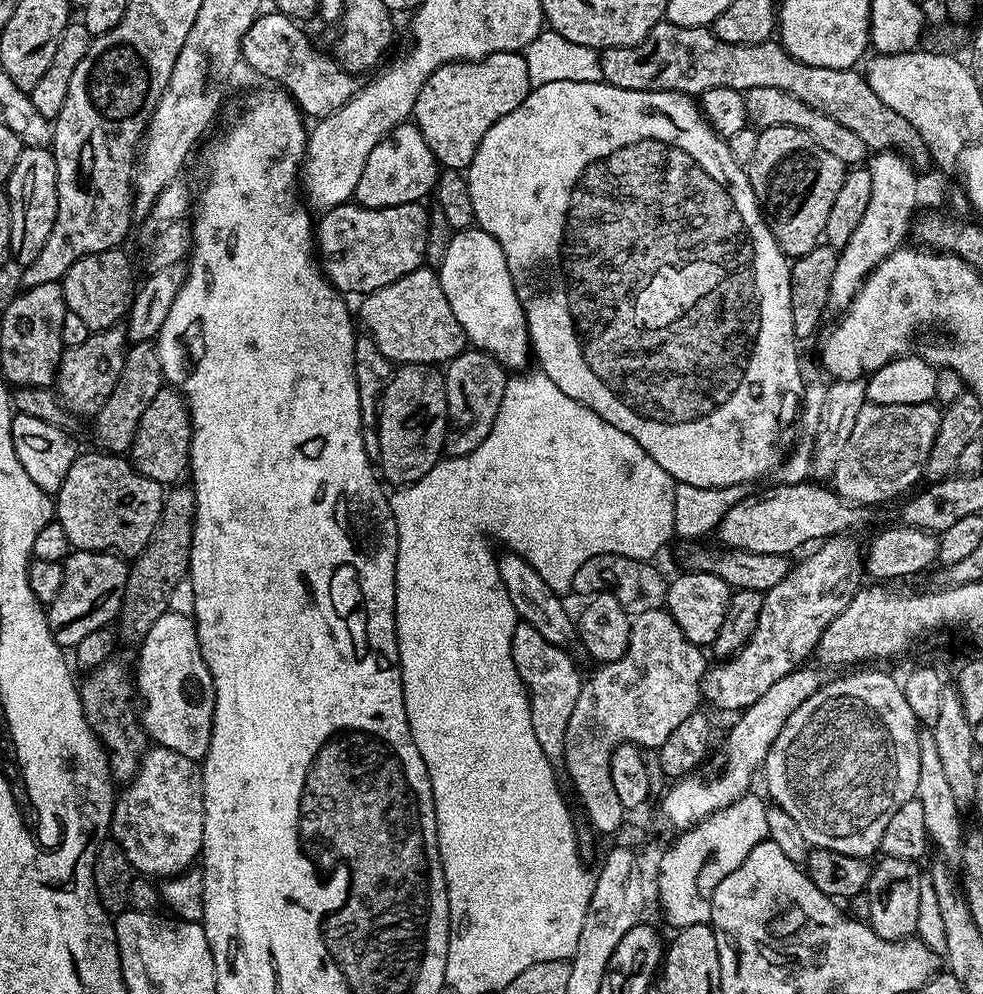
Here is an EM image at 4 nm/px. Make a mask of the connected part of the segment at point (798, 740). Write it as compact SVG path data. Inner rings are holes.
M858 670L854 676L844 676L841 680L830 680L825 683L823 688L819 688L810 698L806 698L806 702L802 702L802 706L798 706L798 710L794 710L794 714L790 714L790 718L786 722L786 726L782 726L782 734L778 734L778 738L774 738L774 746L770 746L768 756L764 760L762 769L762 780L764 776L764 784L768 787L768 792L772 795L771 803L777 808L786 810L786 814L790 814L790 818L794 818L794 823L800 827L802 834L806 838L806 842L812 848L825 848L826 850L838 850L838 854L850 854L851 856L858 856L861 858L871 857L871 852L874 853L879 849L880 839L882 834L886 831L886 826L890 826L890 818L894 818L896 811L904 805L905 802L910 802L916 795L916 787L918 786L918 738L922 731L921 725L916 723L914 714L910 710L910 705L906 703L906 694L899 679L895 680L892 676L887 676L884 672L864 672L868 670Z

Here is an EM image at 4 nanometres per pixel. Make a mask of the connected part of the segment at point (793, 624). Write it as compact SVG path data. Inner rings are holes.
M848 534L829 536L819 546L813 547L809 551L813 552L801 564L796 565L795 563L789 569L786 578L782 578L782 582L778 582L778 586L774 586L769 592L764 593L762 614L758 614L758 626L752 637L746 642L746 646L742 646L742 650L735 656L719 661L715 665L717 668L709 667L705 671L702 696L707 703L709 700L714 707L721 708L724 712L739 713L754 702L758 702L758 698L762 698L762 694L766 694L766 690L770 690L770 686L774 686L774 682L778 682L778 678L786 678L786 674L801 667L807 661L804 659L815 653L826 626L830 626L830 622L834 622L834 618L838 618L838 614L842 614L842 610L846 610L846 606L850 606L854 594L860 592L866 580L861 556L862 548L861 545L859 548L851 540L852 538Z

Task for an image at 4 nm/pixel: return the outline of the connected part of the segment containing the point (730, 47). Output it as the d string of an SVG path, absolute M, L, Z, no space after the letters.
M671 22L656 24L642 38L640 44L605 48L599 53L603 83L613 84L622 90L643 92L683 92L698 98L714 86L730 86L746 93L758 86L771 86L773 90L786 90L794 94L806 106L834 118L846 130L854 130L858 138L870 150L899 150L917 169L930 164L928 148L922 142L918 130L894 114L874 90L870 90L867 79L859 71L843 68L830 70L826 66L806 66L798 62L775 39L754 46L722 42L707 27L687 28Z

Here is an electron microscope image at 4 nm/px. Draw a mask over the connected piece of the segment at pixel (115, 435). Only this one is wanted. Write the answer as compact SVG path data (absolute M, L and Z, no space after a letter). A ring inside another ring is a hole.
M155 343L132 344L124 357L122 374L118 378L118 386L114 386L114 394L106 398L102 410L98 410L94 417L96 440L100 443L97 445L103 451L109 454L124 454L131 449L134 434L138 430L138 422L146 411L146 406L150 406L154 394L158 394L164 383Z

